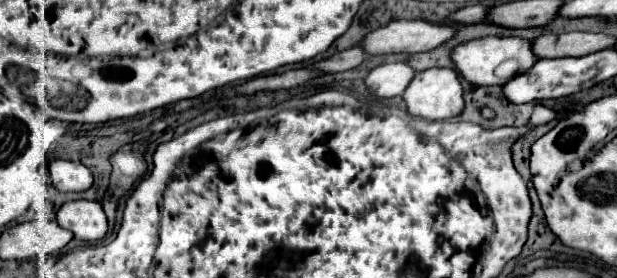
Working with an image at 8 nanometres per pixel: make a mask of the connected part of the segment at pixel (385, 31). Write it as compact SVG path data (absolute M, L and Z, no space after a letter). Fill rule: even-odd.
M426 19L392 21L366 35L362 47L374 55L384 53L422 53L440 47L456 35L454 23L430 23Z

